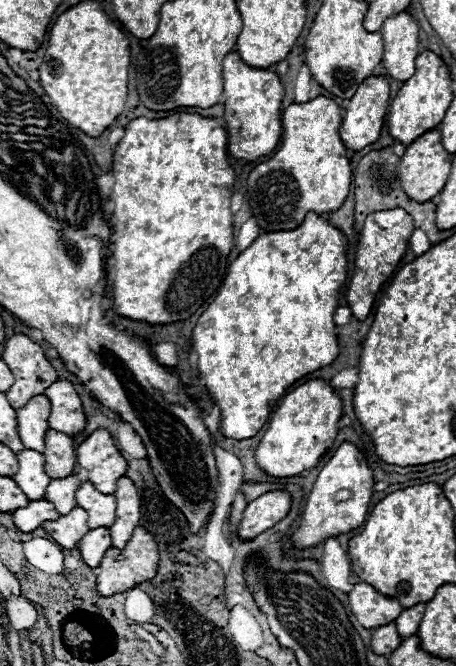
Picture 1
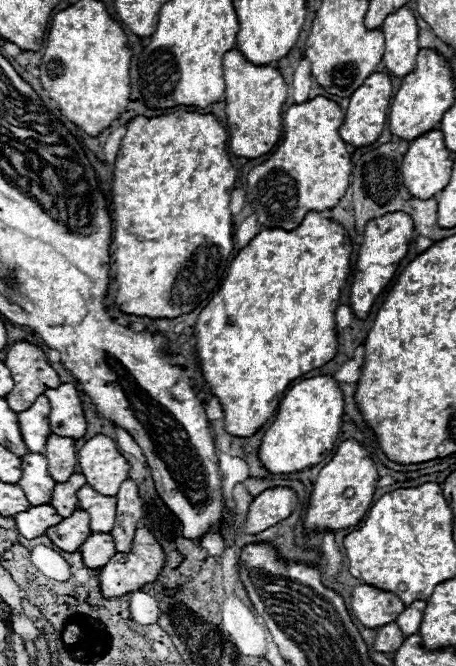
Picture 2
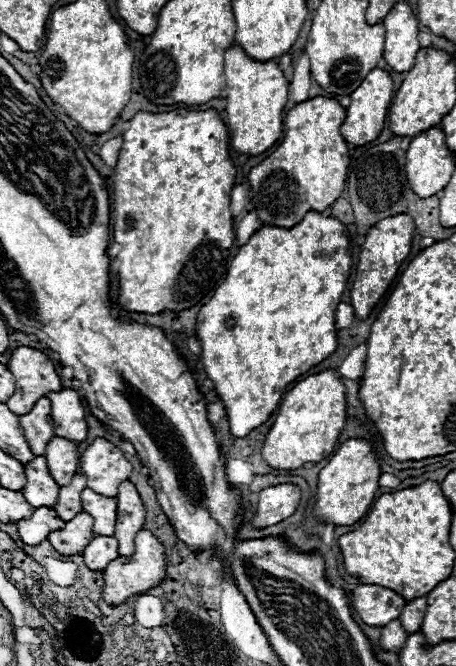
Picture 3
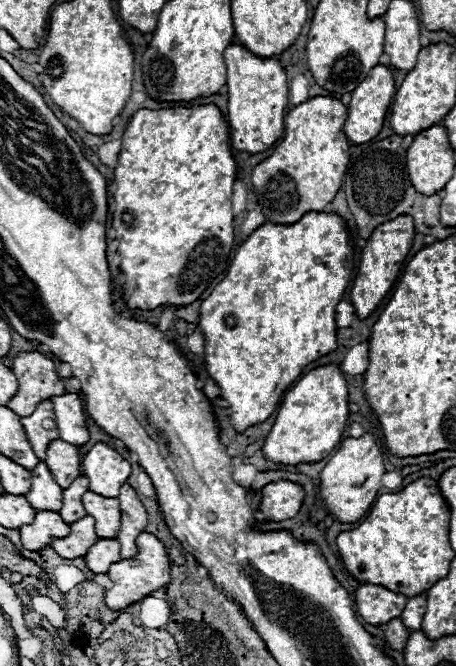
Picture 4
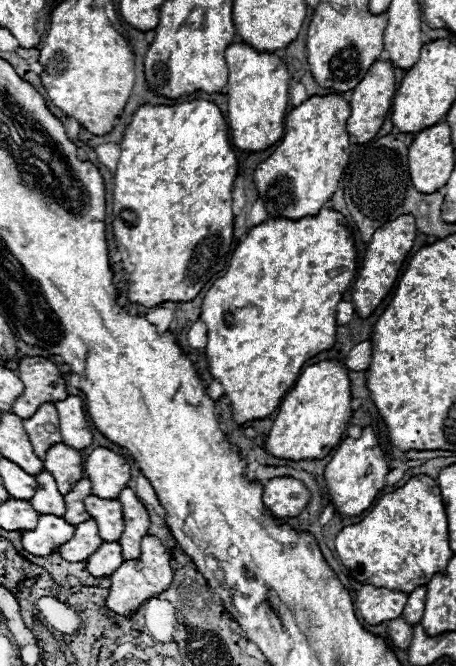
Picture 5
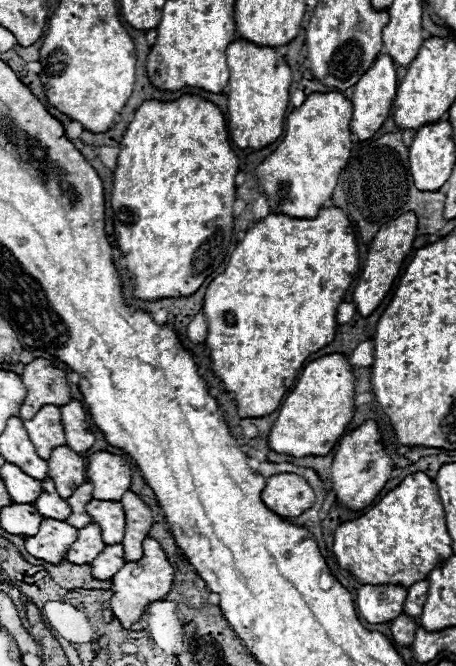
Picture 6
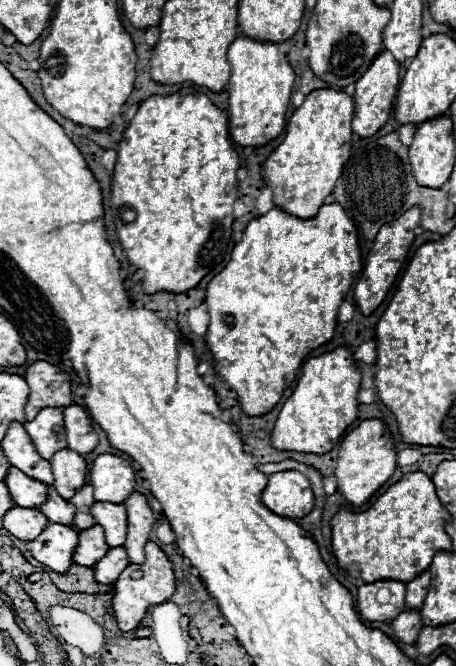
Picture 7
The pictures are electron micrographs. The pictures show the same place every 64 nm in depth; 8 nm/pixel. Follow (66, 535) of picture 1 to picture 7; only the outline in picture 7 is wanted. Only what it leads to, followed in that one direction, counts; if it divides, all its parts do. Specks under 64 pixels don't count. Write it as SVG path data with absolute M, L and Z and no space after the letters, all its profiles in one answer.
M94 524L92 528L80 530L80 540L76 544L72 560L80 566L92 568L96 564L96 560L100 560L100 556L104 556L104 552L108 552L108 548L110 546L106 544L104 528Z

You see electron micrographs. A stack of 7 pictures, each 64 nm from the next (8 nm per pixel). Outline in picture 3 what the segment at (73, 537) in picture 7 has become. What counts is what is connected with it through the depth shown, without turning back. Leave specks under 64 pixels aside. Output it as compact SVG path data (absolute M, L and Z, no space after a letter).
M40 506L32 512L30 518L22 518L18 520L18 534L26 544L38 544L42 540L46 540L48 532L52 532L52 528L60 528L60 524L64 524L64 520L56 514L54 508L46 508Z

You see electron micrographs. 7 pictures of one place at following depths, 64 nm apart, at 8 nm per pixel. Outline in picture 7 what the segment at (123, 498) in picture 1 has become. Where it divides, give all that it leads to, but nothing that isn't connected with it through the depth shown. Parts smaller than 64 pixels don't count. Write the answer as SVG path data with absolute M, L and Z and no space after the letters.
M130 494L124 500L126 514L128 514L128 534L126 534L126 554L132 564L144 562L144 544L150 538L154 526L154 512L148 506L148 500L142 494Z

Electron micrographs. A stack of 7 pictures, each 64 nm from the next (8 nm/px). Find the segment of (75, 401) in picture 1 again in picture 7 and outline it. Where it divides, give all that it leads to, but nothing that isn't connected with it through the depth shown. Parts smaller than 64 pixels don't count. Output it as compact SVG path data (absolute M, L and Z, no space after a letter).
M78 404L62 408L64 416L64 428L66 428L66 440L68 448L78 454L88 454L96 448L98 438L92 438L92 420L86 414L86 410Z

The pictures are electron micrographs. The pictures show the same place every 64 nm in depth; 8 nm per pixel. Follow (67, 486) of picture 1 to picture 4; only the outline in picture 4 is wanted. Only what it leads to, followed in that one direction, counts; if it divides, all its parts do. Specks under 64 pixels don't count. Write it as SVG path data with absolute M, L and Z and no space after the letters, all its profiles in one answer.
M78 476L68 488L62 490L62 508L60 516L64 522L72 524L72 520L80 520L80 516L86 516L86 510L82 506L82 494L88 490L88 478Z

